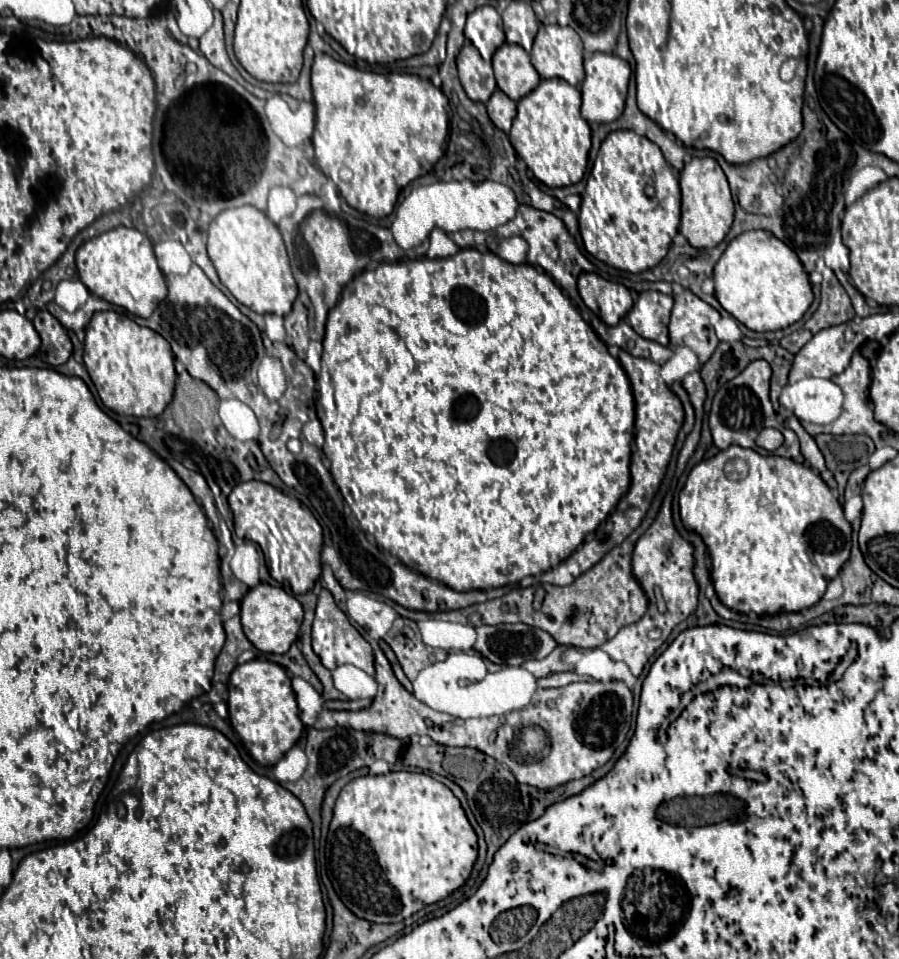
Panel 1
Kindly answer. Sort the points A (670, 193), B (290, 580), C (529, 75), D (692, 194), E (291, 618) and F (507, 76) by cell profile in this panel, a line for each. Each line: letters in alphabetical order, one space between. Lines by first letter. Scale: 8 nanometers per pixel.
A
B
C F
D
E

